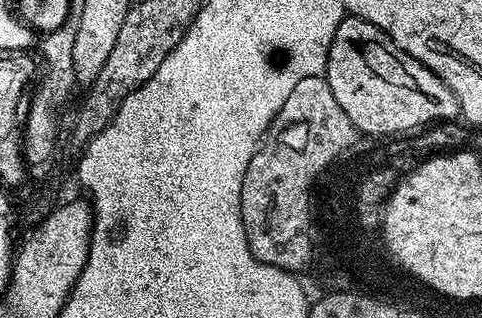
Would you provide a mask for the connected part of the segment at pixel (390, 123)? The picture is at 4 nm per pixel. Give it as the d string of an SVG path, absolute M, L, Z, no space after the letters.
M345 16L338 24L338 32L334 32L334 40L328 53L326 79L331 91L343 102L343 111L351 114L365 130L403 130L430 118L447 115L452 120L460 114L460 105L454 92L430 67L414 60L414 56L398 48L398 44L394 44L394 40L390 40L386 32L361 18Z

